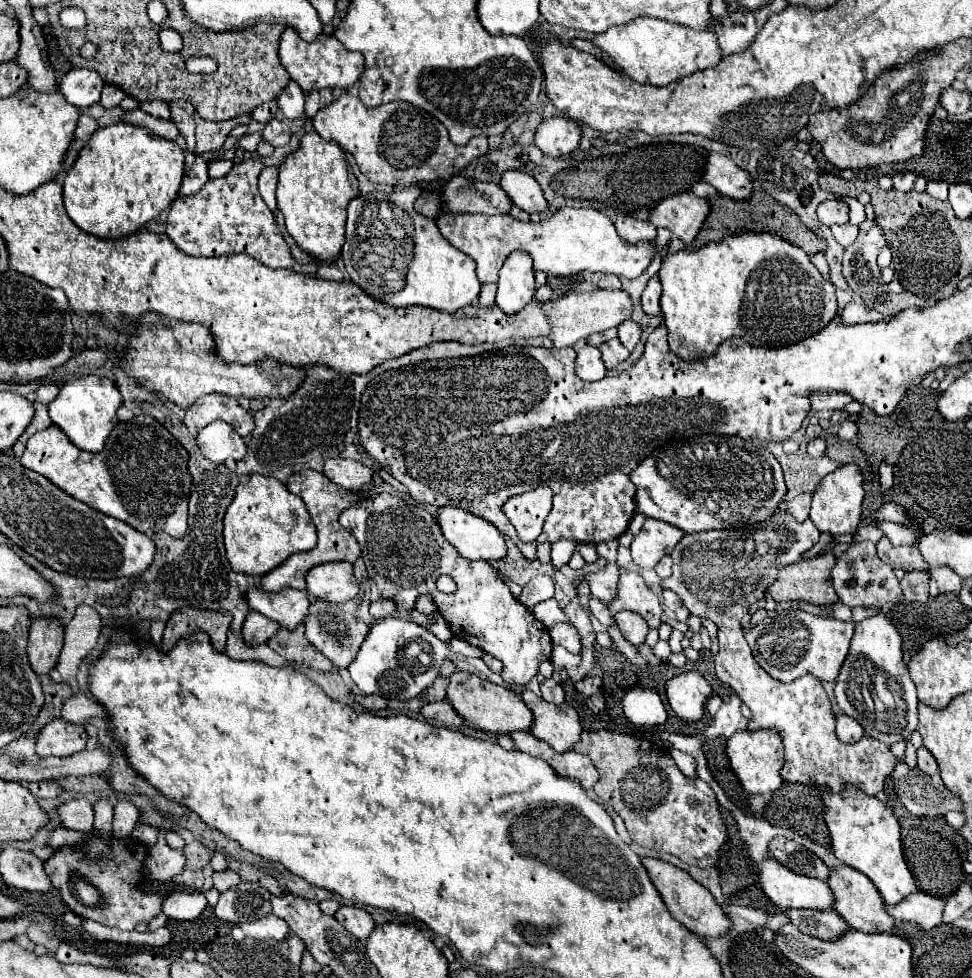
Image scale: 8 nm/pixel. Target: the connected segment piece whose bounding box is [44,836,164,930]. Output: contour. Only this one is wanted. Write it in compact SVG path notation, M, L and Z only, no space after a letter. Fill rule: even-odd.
M92 836L84 846L80 848L62 848L62 852L54 854L50 860L44 862L44 868L54 884L54 888L62 894L64 902L68 902L70 910L74 910L78 916L86 920L96 920L104 926L120 928L120 930L134 930L140 922L150 922L156 914L162 912L162 896L158 894L146 894L138 884L144 878L144 866L142 860L146 858L146 848L132 838L116 840L116 838L104 838L104 836ZM74 876L87 876L102 894L102 902L98 906L84 906L72 892L72 880Z

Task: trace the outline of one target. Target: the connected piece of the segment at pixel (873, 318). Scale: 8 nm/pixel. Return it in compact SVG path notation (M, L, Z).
M849 303L840 312L842 324L862 324L868 322L878 322L883 320L883 316L877 310L867 307L864 304Z

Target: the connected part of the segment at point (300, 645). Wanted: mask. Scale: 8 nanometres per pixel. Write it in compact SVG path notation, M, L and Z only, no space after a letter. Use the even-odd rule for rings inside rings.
M298 624L298 628L290 632L288 628L278 628L278 632L268 640L268 646L284 656L288 664L304 664L308 668L312 666L322 673L332 670L332 662L306 640L304 624Z

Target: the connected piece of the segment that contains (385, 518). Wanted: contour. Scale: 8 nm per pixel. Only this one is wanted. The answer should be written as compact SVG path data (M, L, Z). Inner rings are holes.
M380 492L346 508L340 514L340 524L358 540L368 576L384 598L390 598L400 612L412 612L420 596L432 596L452 636L502 660L504 682L524 686L538 674L540 662L550 660L552 638L548 628L510 594L502 572L494 564L486 560L472 562L460 556L458 550L444 540L436 518L426 508ZM442 574L456 580L456 594L444 594L436 588L436 580Z

